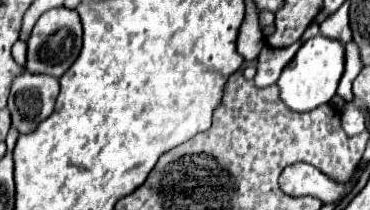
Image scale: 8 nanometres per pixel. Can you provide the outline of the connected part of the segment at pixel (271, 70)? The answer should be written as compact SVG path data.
M301 40L293 43L287 49L273 49L265 45L257 57L257 73L255 73L255 85L257 87L267 87L273 85L275 79L281 75L281 69L291 61L291 57L297 53L301 47Z

